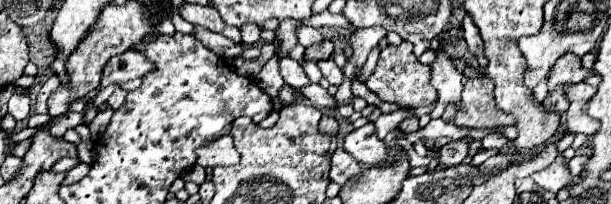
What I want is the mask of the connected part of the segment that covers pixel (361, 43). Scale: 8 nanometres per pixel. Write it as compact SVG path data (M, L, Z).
M369 27L369 29L357 29L351 39L349 39L349 45L353 49L353 55L351 59L347 61L343 73L345 77L353 79L355 75L355 65L357 67L363 67L367 55L373 51L373 47L377 47L377 43L387 35L387 31L383 27Z

